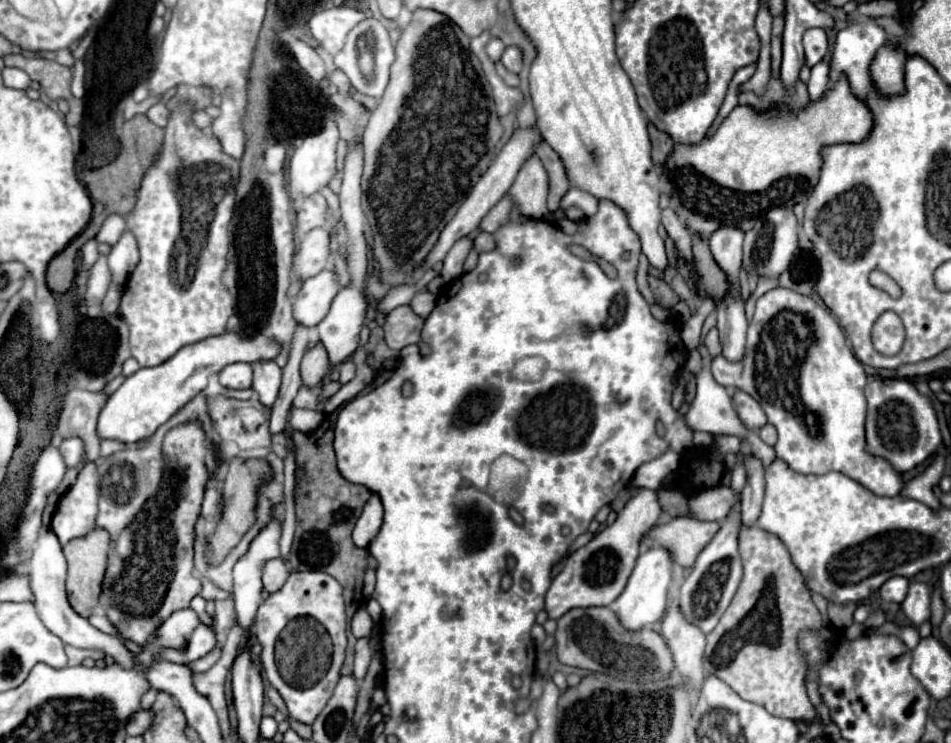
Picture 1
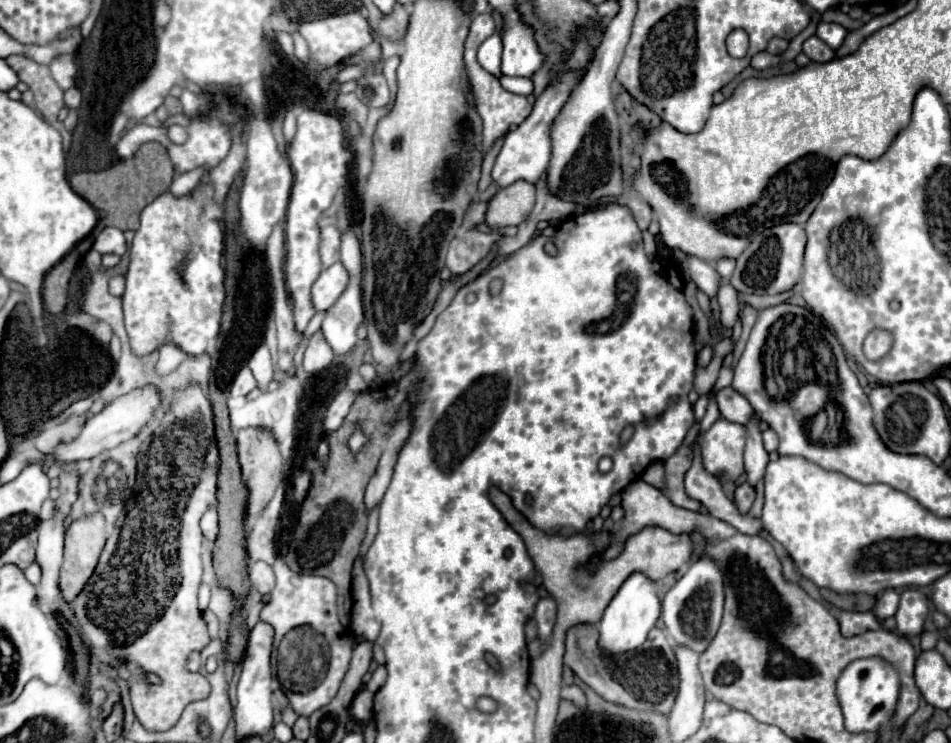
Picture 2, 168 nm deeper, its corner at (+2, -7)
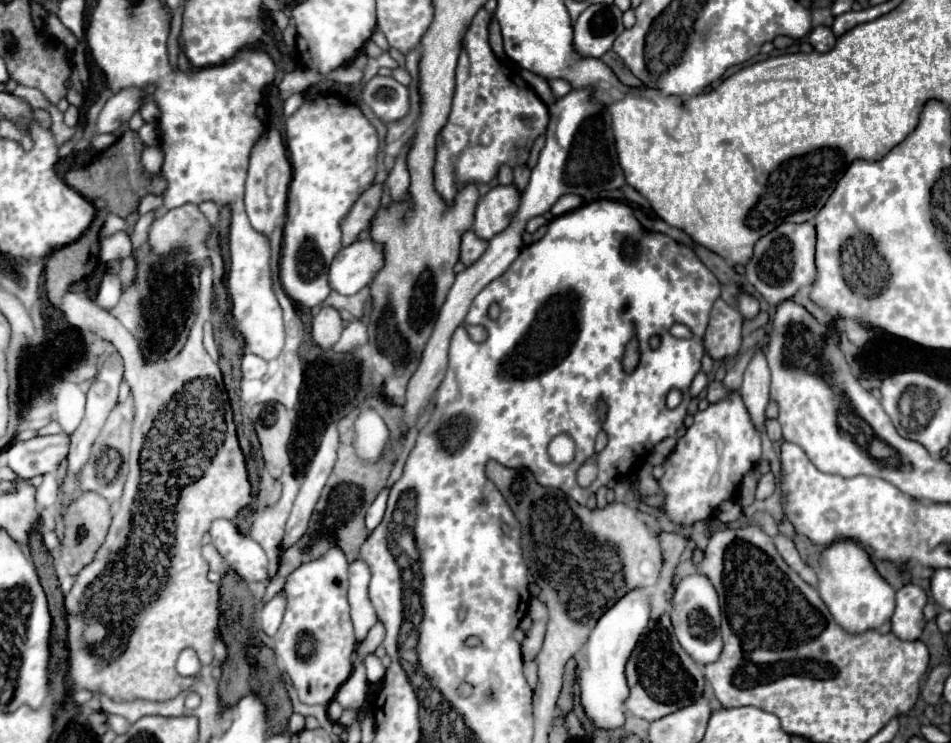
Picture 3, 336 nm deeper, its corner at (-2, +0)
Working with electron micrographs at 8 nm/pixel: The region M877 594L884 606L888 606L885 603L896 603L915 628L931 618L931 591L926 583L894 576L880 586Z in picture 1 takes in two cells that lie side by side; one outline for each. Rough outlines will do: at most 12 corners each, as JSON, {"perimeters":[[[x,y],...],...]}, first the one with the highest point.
{"perimeters":[[[894,576],[885,581],[879,594],[882,605],[902,604],[911,580]],[[911,580],[899,605],[912,626],[931,618],[928,584]]]}

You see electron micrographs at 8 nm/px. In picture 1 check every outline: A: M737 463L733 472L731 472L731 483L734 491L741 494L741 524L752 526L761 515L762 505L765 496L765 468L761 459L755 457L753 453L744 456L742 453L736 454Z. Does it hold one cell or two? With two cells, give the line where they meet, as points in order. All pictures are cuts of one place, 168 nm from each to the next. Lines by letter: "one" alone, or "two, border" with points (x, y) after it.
A: two, border (737, 462), (739, 461), (745, 470), (741, 493)

